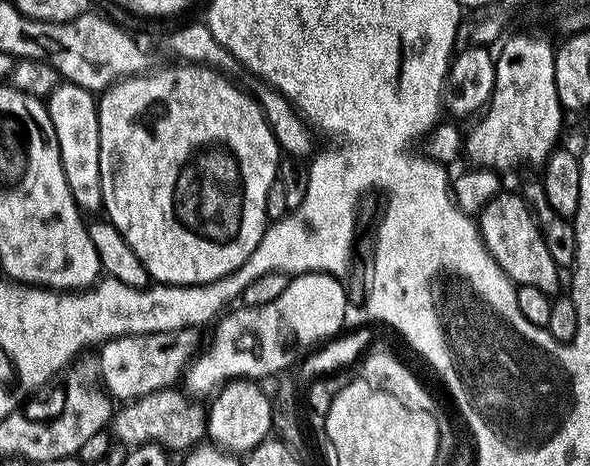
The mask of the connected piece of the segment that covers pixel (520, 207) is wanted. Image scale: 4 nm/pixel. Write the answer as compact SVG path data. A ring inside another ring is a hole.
M508 191L498 193L497 197L477 215L478 229L484 239L485 249L499 263L499 267L516 286L531 286L547 293L556 294L560 289L557 268L551 255L548 254L547 243L542 237L531 208L520 195Z

